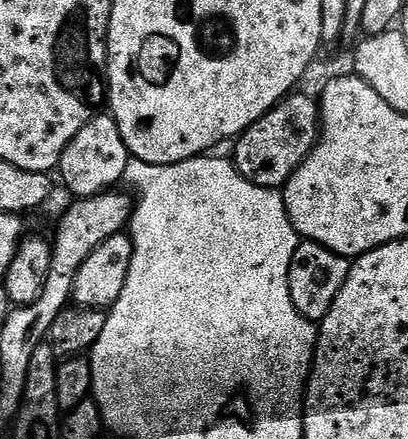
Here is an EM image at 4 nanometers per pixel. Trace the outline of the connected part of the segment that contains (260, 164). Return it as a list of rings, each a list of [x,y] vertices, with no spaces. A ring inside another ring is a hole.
[[[297,94],[286,95],[264,117],[252,123],[243,134],[237,136],[232,144],[234,147],[231,162],[240,175],[247,177],[247,181],[251,181],[260,187],[284,188],[289,178],[299,169],[299,165],[303,165],[303,161],[307,161],[307,157],[313,151],[313,146],[321,138],[321,109],[318,100],[314,96],[312,99],[309,95]]]

